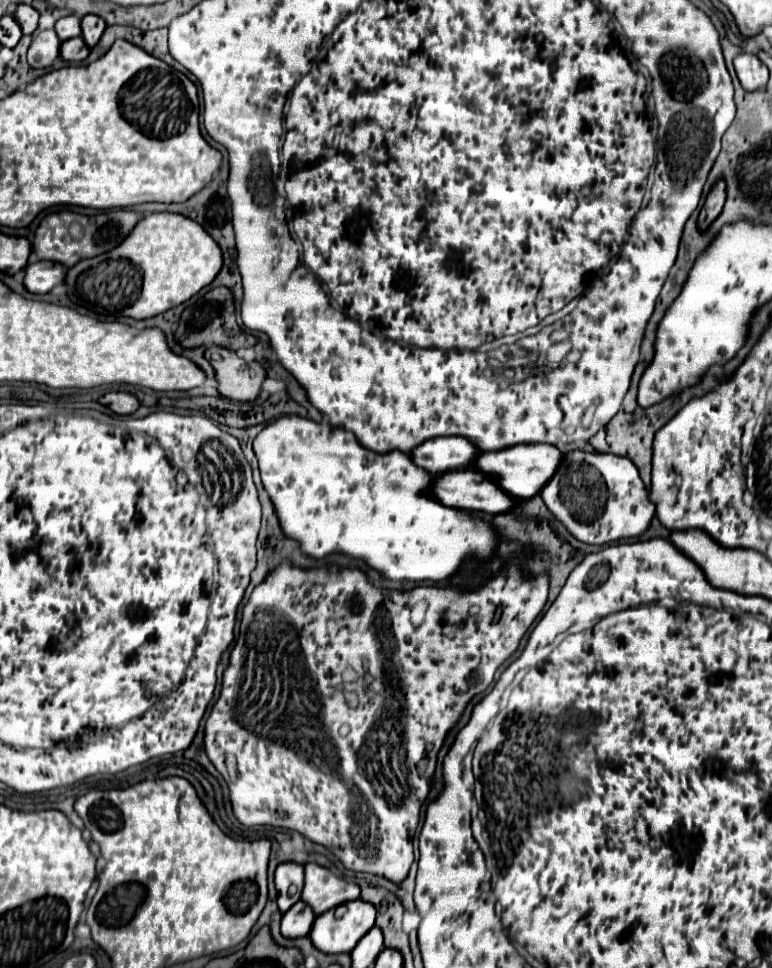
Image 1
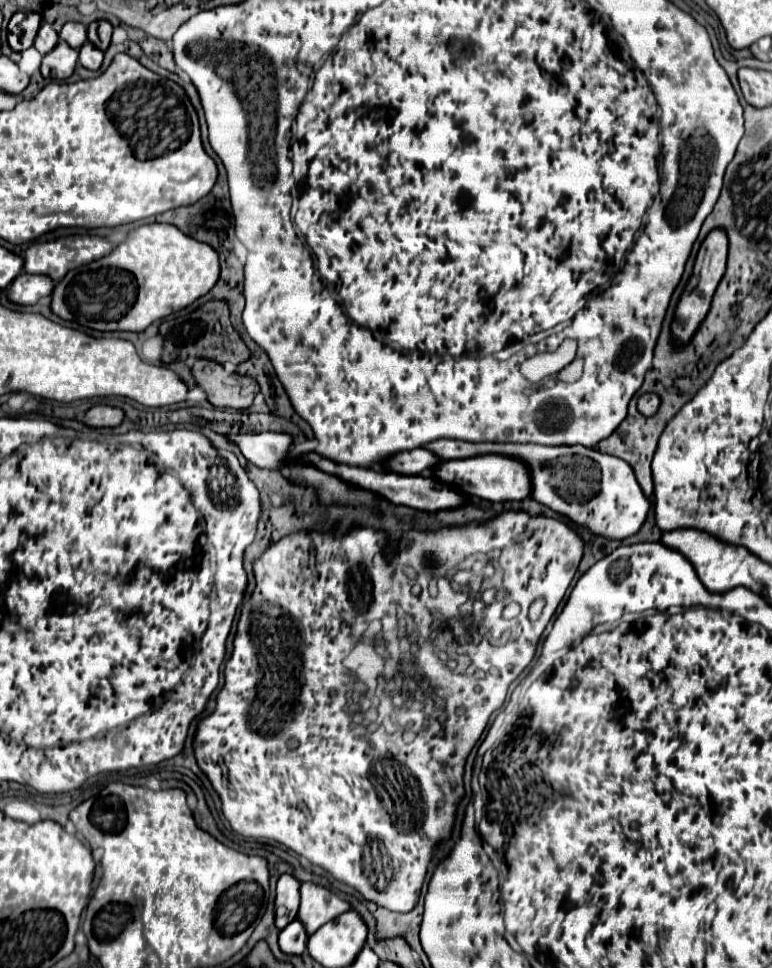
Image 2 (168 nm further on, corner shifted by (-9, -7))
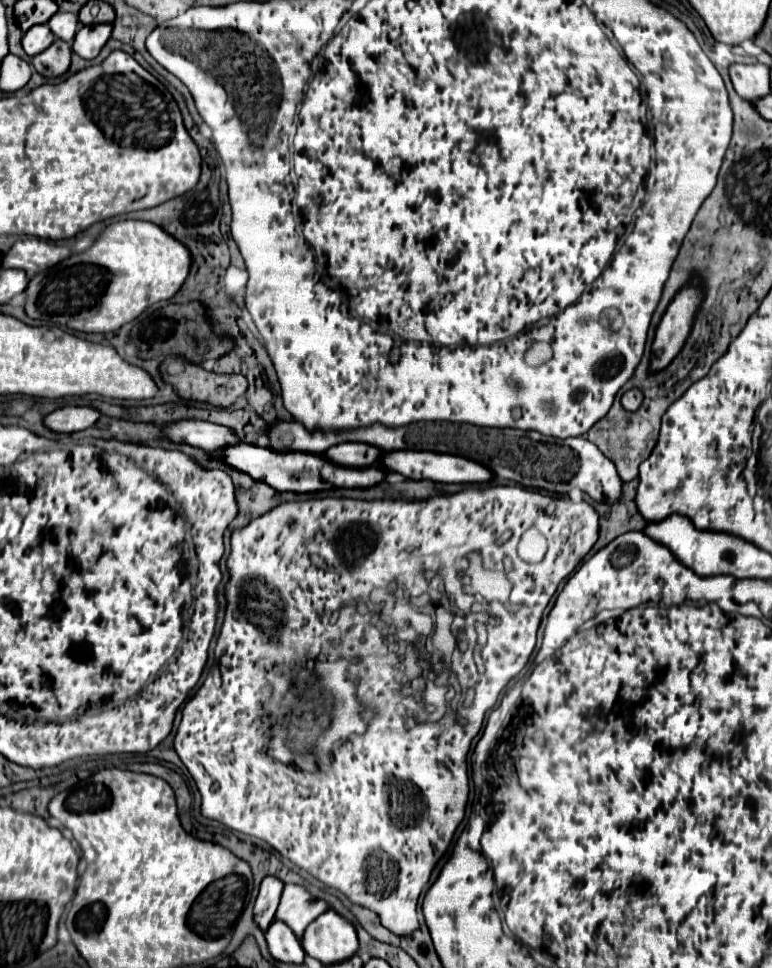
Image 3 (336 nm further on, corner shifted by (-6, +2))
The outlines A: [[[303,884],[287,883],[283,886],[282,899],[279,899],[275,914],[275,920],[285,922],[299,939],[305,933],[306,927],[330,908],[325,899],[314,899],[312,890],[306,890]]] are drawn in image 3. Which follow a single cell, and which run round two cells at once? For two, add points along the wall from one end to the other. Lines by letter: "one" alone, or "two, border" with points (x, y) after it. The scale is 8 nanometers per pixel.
A: one

